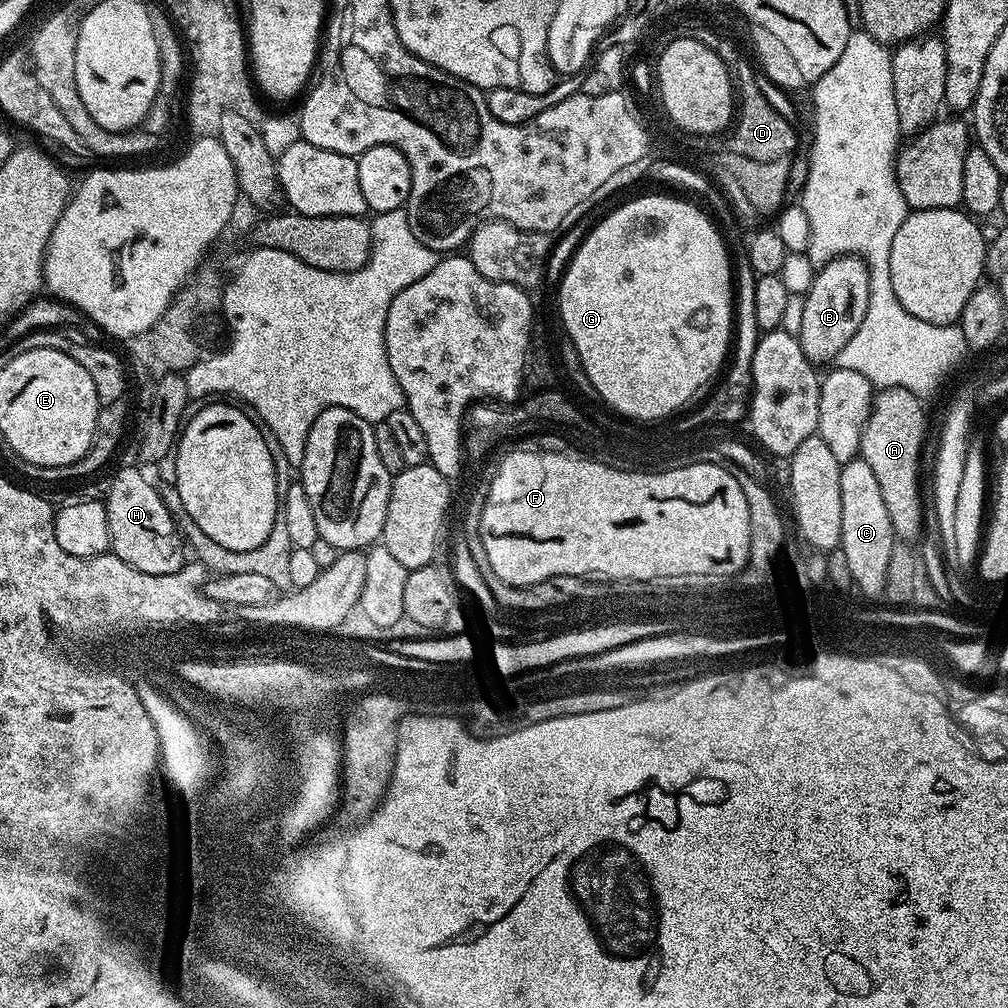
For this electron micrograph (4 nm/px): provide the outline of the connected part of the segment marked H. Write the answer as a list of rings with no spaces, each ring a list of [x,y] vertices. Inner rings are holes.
[[[124,468],[113,478],[106,495],[106,507],[110,522],[111,555],[122,558],[122,562],[134,566],[134,570],[142,574],[174,574],[185,567],[186,544],[181,529],[170,510],[166,510],[160,488],[152,485],[138,469]]]

